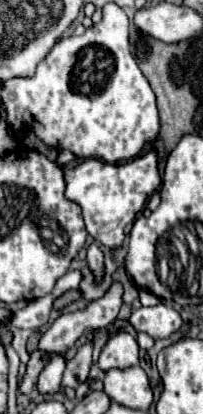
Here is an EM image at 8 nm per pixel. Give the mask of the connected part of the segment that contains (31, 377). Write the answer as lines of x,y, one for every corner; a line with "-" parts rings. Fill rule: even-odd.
113,280
111,286
109,286
109,290
107,290
101,298
89,302
89,304
87,304
85,308
81,308
81,310
61,314
61,316
53,322
53,326
41,336
37,350
31,354
31,360
29,360
29,364
27,364
27,376
25,376
23,384
21,384
21,390
23,390
25,394
31,392
33,384
37,382
37,374
43,370
43,360
41,360
41,356
43,356
45,352
67,352
67,350
71,350
71,346
75,344
75,340
77,340
87,328
91,328
91,330
99,330
99,328
107,328
107,326
111,326
111,324
115,322
115,318
117,318
121,306
123,306
123,284
117,282
117,280

